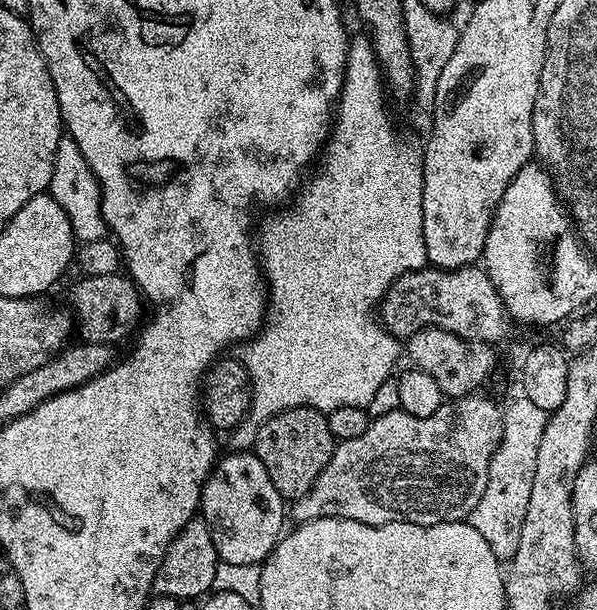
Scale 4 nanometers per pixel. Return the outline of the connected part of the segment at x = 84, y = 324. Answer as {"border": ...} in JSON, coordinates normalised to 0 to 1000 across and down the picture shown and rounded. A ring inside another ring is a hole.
{"border":[[[211,448],[154,456],[139,452],[131,459],[134,462],[119,475],[117,513],[129,530],[129,548],[134,548],[131,552],[137,559],[194,564],[193,561],[203,559],[211,548],[228,546],[243,515],[243,495]]]}

